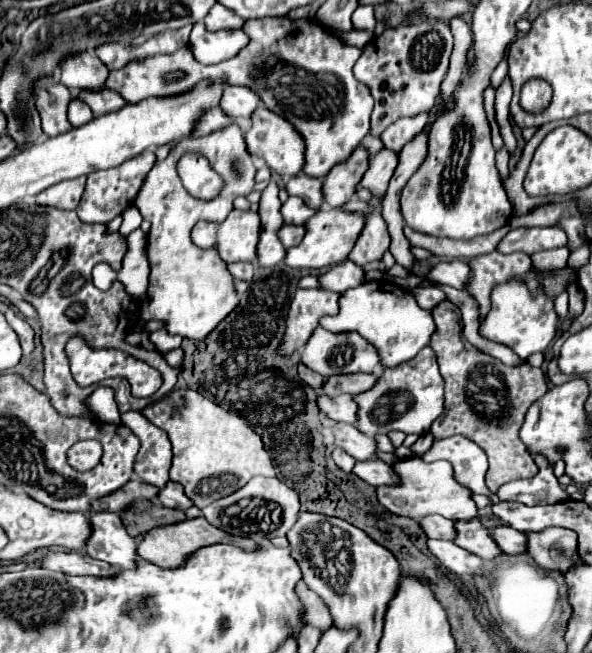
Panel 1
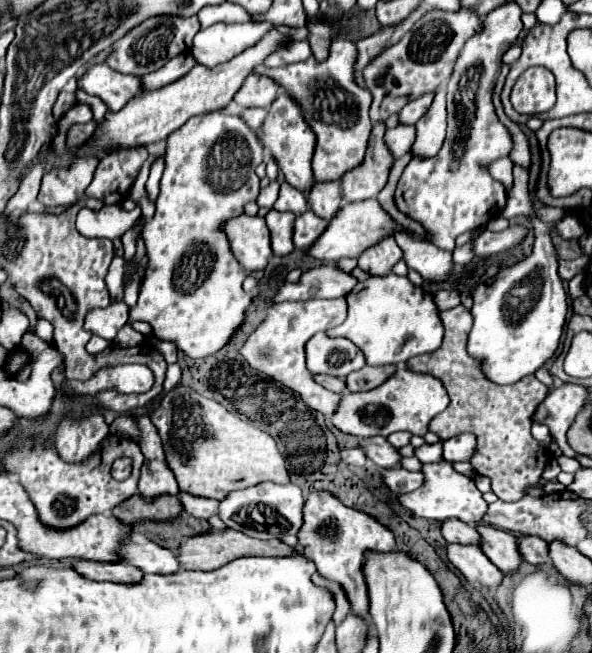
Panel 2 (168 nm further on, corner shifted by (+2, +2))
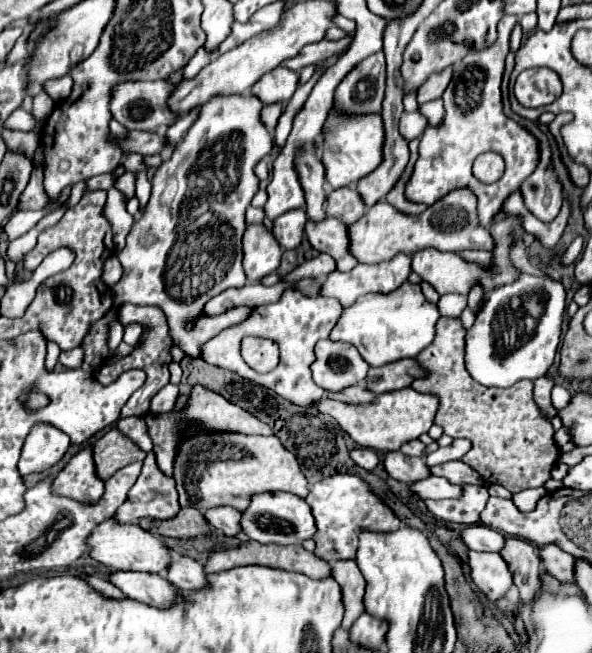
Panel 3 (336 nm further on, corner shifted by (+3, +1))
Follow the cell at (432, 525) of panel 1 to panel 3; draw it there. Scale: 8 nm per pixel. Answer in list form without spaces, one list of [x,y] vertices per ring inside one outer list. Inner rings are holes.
[[[484,524],[468,526],[462,532],[462,540],[470,550],[478,550],[478,552],[500,552],[506,542],[506,538],[500,532],[494,532]]]

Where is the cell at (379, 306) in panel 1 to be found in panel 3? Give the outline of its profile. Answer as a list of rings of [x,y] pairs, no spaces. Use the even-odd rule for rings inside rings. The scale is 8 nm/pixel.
[[[402,284],[394,294],[364,294],[350,310],[344,310],[330,340],[350,342],[370,366],[384,366],[402,358],[416,358],[434,340],[438,306],[428,302],[418,284]]]

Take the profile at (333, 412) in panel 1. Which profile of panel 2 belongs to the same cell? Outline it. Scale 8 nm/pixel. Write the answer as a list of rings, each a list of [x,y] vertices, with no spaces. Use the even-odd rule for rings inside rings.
[[[345,297],[337,299],[311,299],[311,301],[283,301],[275,303],[263,321],[263,325],[247,339],[243,345],[241,353],[245,361],[255,367],[257,371],[267,373],[281,385],[293,389],[303,397],[303,401],[323,413],[323,415],[333,415],[341,403],[341,393],[331,393],[319,383],[313,381],[309,369],[305,367],[305,343],[319,331],[327,331],[335,325],[341,325],[347,317],[347,303]]]

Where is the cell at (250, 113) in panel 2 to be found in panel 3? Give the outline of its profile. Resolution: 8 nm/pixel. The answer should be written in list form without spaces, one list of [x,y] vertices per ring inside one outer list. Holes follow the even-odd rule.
[[[282,102],[264,106],[264,110],[262,110],[262,122],[264,122],[268,128],[274,128],[276,122],[278,122],[278,118],[280,118],[280,114],[282,114],[282,110],[284,110],[284,104],[282,104]]]

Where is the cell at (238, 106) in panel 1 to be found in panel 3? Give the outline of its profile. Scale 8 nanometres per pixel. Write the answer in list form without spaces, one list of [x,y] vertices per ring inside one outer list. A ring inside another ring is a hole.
[[[278,66],[278,70],[264,74],[252,86],[252,94],[258,94],[258,98],[262,98],[264,104],[282,102],[287,106],[296,88],[298,88],[298,74],[286,66]]]

